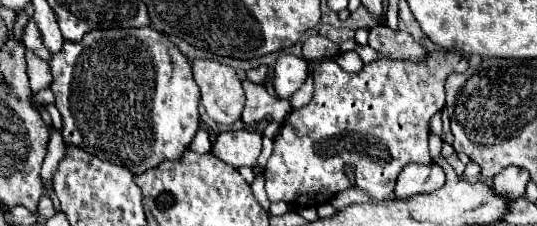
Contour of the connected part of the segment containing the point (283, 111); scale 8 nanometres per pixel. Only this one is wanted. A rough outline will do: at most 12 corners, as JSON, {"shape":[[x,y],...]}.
{"shape":[[243,82],[243,122],[253,126],[267,116],[285,122],[287,100],[275,98],[263,84]]}

